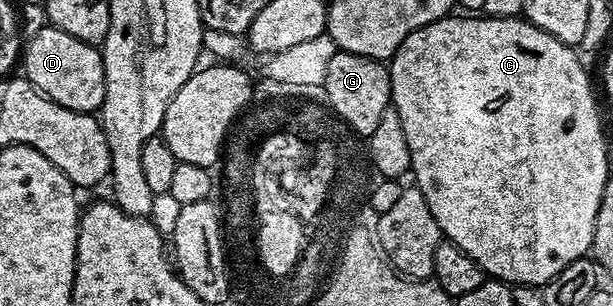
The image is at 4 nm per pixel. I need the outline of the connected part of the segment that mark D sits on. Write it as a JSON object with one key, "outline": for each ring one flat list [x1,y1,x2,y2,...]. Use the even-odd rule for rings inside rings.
{"outline":[[44,26,36,37,25,44,25,82,64,109,94,113,104,101,104,61,95,44,85,43,52,26]]}

